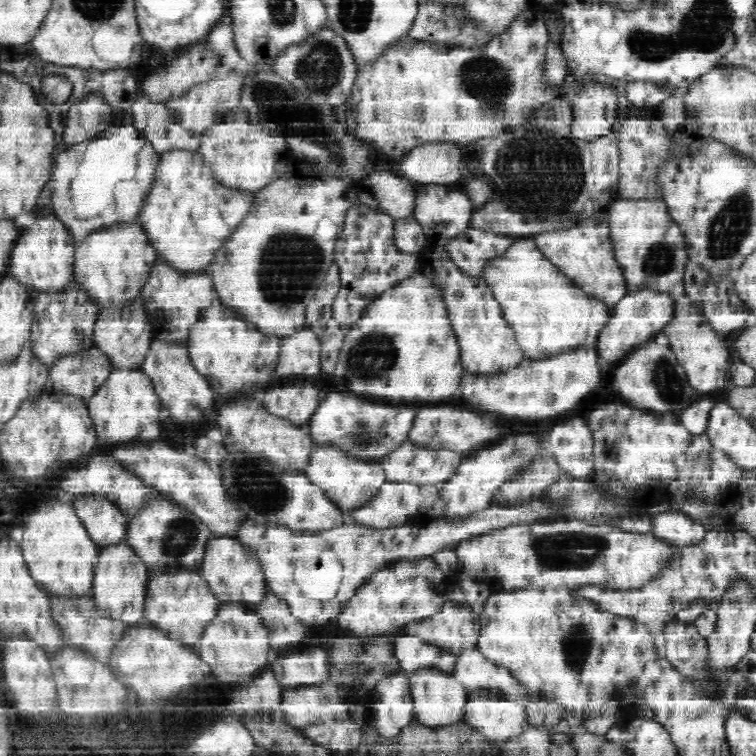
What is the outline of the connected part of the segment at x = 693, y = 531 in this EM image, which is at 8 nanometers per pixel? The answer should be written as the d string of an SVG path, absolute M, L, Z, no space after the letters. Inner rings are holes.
M666 511L655 516L653 534L669 544L698 544L706 532L704 525L682 512Z

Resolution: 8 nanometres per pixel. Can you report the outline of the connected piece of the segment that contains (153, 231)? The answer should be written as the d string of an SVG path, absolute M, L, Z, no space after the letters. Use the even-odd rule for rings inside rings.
M168 148L158 154L154 180L142 200L137 218L141 220L158 254L165 256L170 265L184 270L204 269L209 267L214 250L226 242L226 238L246 216L251 197L252 193L248 191L232 189L219 183L198 149Z

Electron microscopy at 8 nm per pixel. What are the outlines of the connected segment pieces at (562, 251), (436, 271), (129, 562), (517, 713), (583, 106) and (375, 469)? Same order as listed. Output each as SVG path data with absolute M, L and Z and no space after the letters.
M606 209L599 213L584 216L576 226L568 230L552 230L538 234L538 248L564 272L574 285L584 293L592 296L594 300L602 302L611 313L618 302L630 292L626 274L618 263L613 249L611 228Z
M446 244L425 246L417 254L417 260L421 272L436 280L446 293L446 305L458 336L465 372L470 375L496 375L518 366L524 358L522 349L503 315L502 306L496 301L494 289L484 276L472 276L462 271L452 260Z
M124 540L100 546L91 584L96 606L116 622L123 622L125 625L143 622L144 592L149 574L142 557Z
M476 688L469 693L465 720L479 728L488 740L516 736L527 723L526 703L497 688Z
M569 74L559 94L569 94L573 106L571 133L574 138L592 140L596 136L606 136L615 122L617 100L612 87L590 85L574 90L576 76Z
M313 442L304 471L314 484L326 489L326 493L343 512L362 506L372 498L378 486L387 480L378 459L352 456L333 442Z

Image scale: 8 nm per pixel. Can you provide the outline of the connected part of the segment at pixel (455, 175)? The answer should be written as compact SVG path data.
M448 140L424 142L402 154L403 176L413 183L436 183L456 187L460 179L460 145Z

